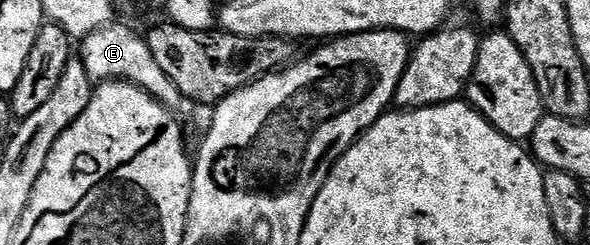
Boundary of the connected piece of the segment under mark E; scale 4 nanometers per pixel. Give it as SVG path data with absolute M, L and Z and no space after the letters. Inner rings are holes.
M113 22L84 37L78 48L78 59L84 63L86 74L93 82L124 80L128 84L137 84L139 88L146 90L169 110L176 110L176 107L182 104L180 91L170 82L170 78L166 78L162 66L154 62L154 54L150 54L147 39L141 33L139 36L138 33L131 32L124 24Z

